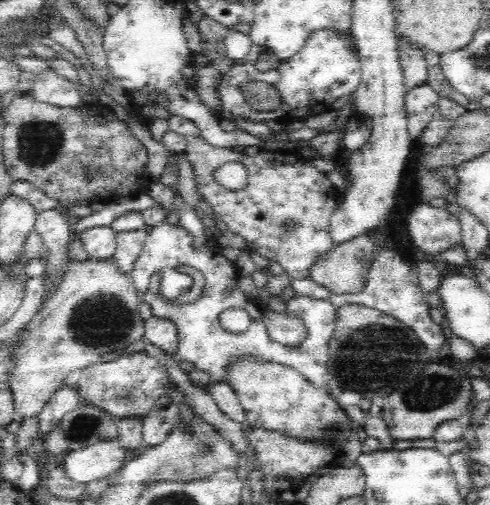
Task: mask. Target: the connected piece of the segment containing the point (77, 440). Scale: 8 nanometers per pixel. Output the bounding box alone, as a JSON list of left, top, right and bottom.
[59,404,118,451]

